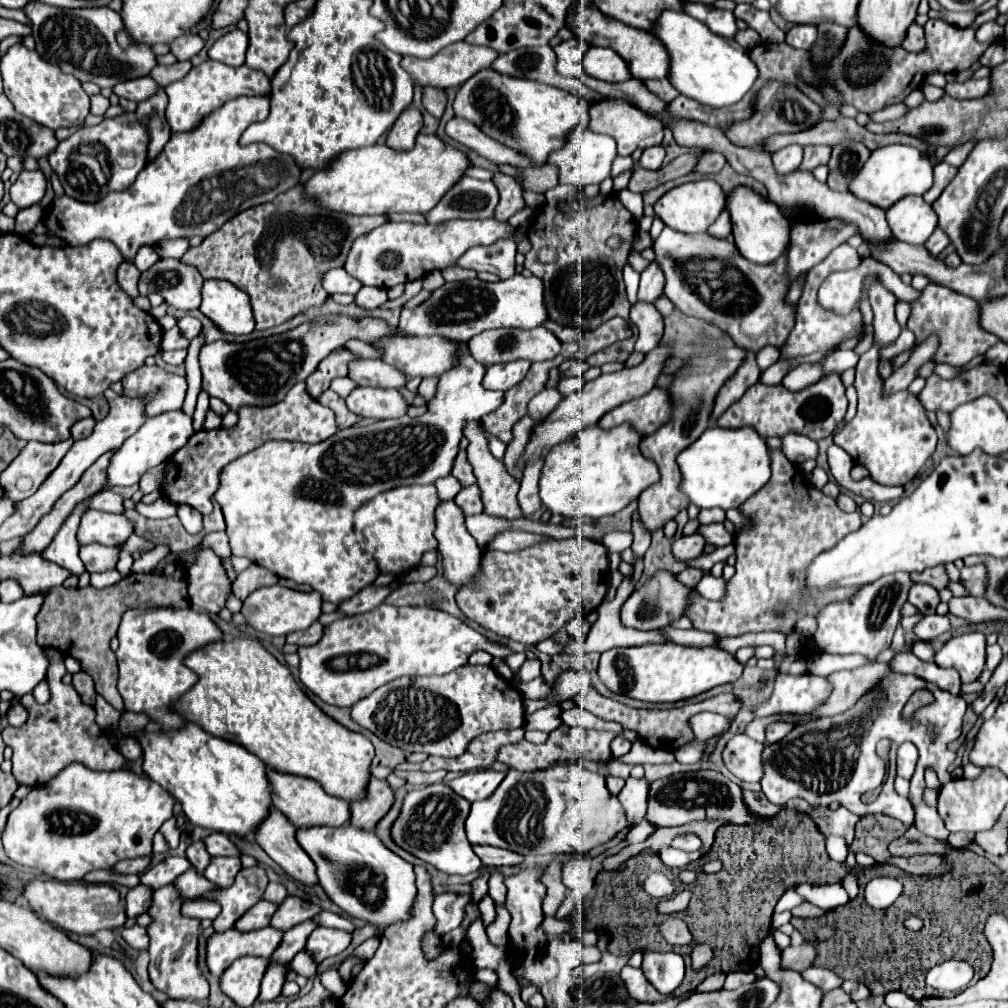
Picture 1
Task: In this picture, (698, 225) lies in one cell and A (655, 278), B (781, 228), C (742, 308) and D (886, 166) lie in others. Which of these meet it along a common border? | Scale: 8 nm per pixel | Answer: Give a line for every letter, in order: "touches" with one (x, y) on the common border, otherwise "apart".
A: apart
B: touches (725, 201)
C: touches (684, 232)
D: apart

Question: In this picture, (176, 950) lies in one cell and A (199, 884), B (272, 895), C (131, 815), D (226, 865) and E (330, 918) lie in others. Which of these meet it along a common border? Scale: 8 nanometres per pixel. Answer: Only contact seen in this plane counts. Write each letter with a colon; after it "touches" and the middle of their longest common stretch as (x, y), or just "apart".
A: touches (178, 889)
B: apart
C: apart
D: apart
E: apart

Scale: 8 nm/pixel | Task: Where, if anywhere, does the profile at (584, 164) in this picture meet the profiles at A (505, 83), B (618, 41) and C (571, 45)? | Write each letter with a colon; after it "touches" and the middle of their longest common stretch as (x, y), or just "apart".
A: touches (565, 140)
B: apart
C: apart

